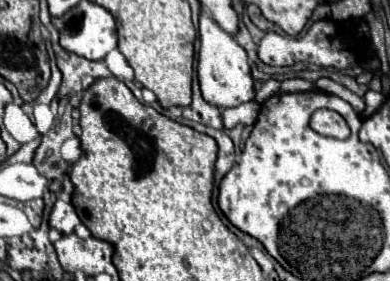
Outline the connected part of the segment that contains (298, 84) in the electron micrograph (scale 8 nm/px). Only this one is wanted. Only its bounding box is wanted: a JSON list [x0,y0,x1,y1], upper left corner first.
[281,77,315,93]

